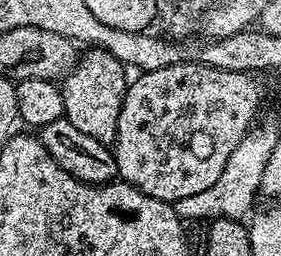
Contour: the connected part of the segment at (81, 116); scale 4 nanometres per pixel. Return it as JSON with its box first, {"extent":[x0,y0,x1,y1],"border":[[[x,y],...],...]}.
{"extent":[61,49,129,144],"border":[[[87,49],[76,58],[72,68],[61,80],[63,93],[63,114],[81,133],[97,137],[97,141],[114,144],[117,133],[117,121],[125,101],[129,75],[125,64],[117,61],[113,53],[98,49]]]}

